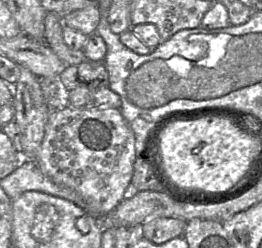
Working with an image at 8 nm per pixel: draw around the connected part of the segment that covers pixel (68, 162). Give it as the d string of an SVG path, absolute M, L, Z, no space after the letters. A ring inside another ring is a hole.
M64 106L62 108L52 110L50 112L48 122L45 125L45 133L34 160L39 165L41 171L50 178L54 183L74 189L83 199L86 204L86 212L94 218L102 221L112 210L114 210L119 203L124 199L125 192L130 192L130 184L133 176L133 165L137 159L135 148L135 135L130 128L128 122L118 108L98 108L98 109L78 109L71 106Z

